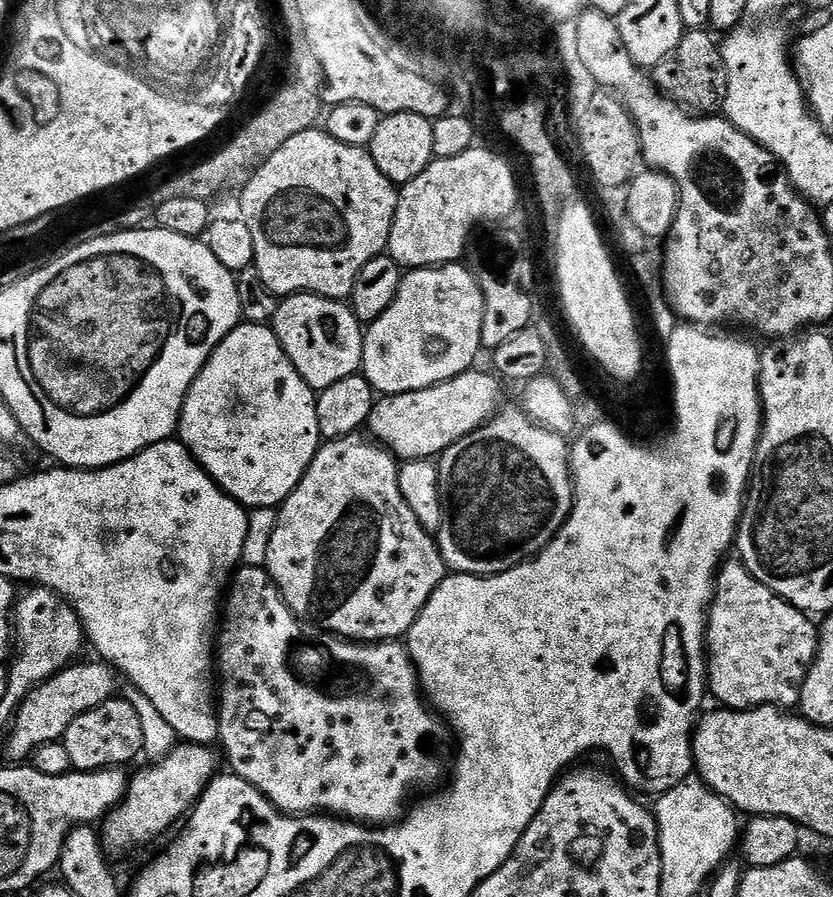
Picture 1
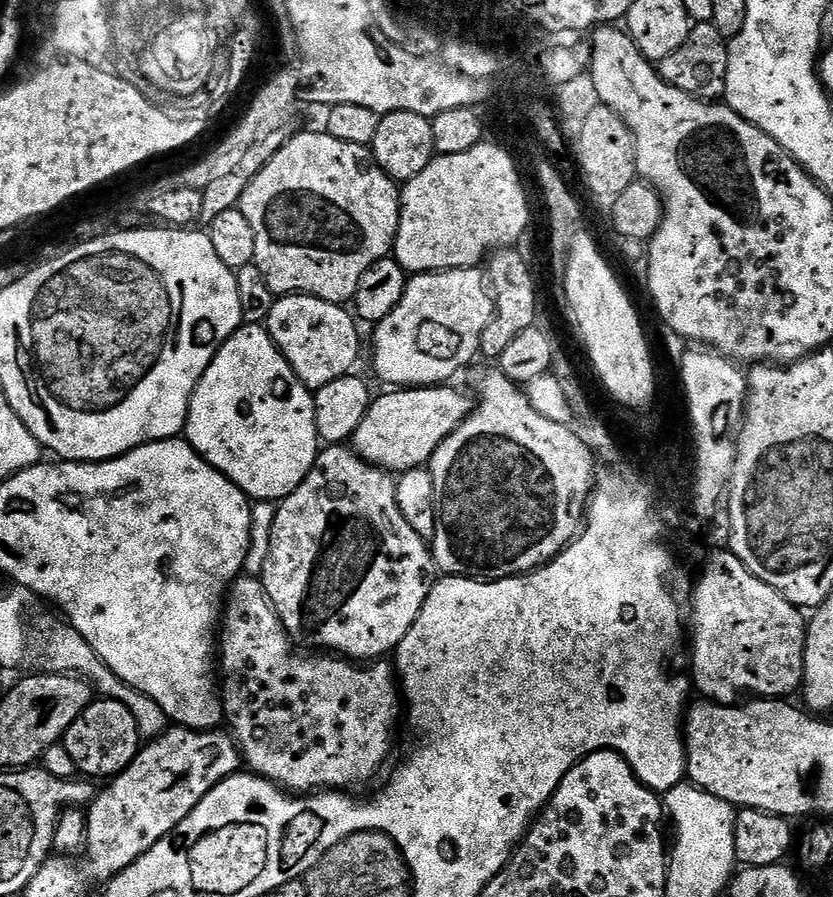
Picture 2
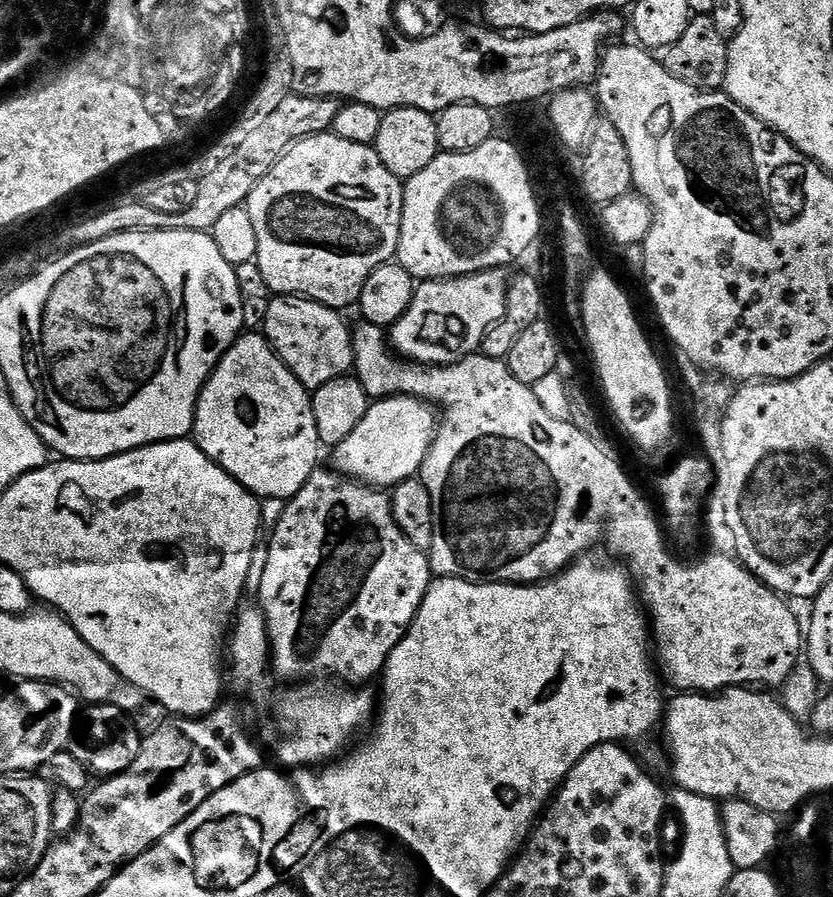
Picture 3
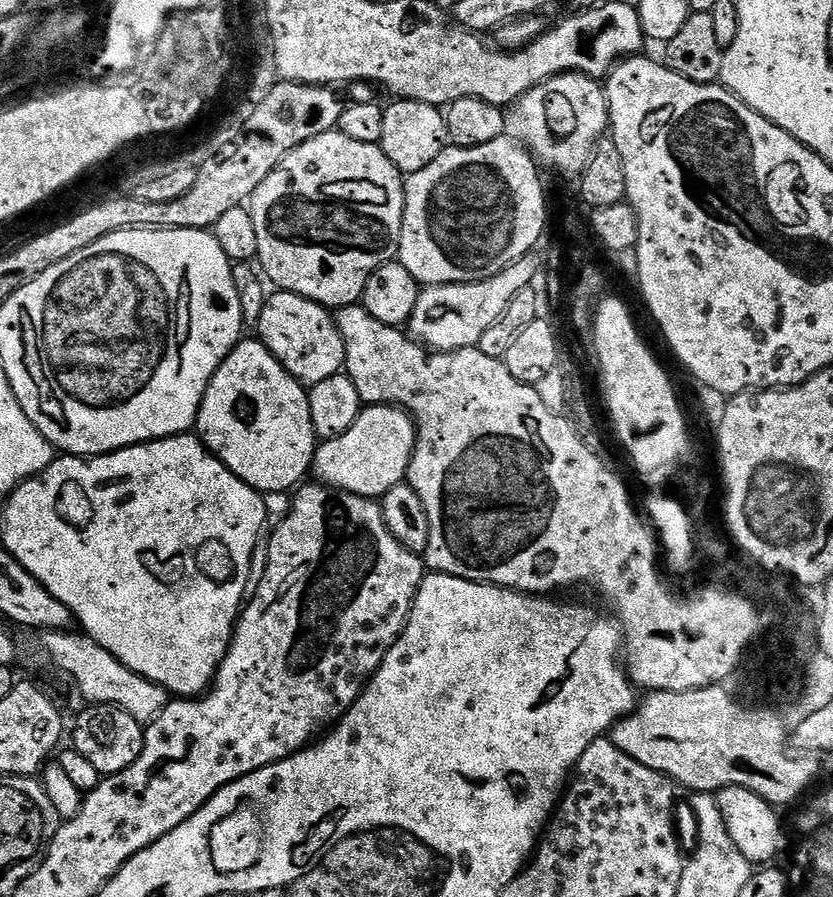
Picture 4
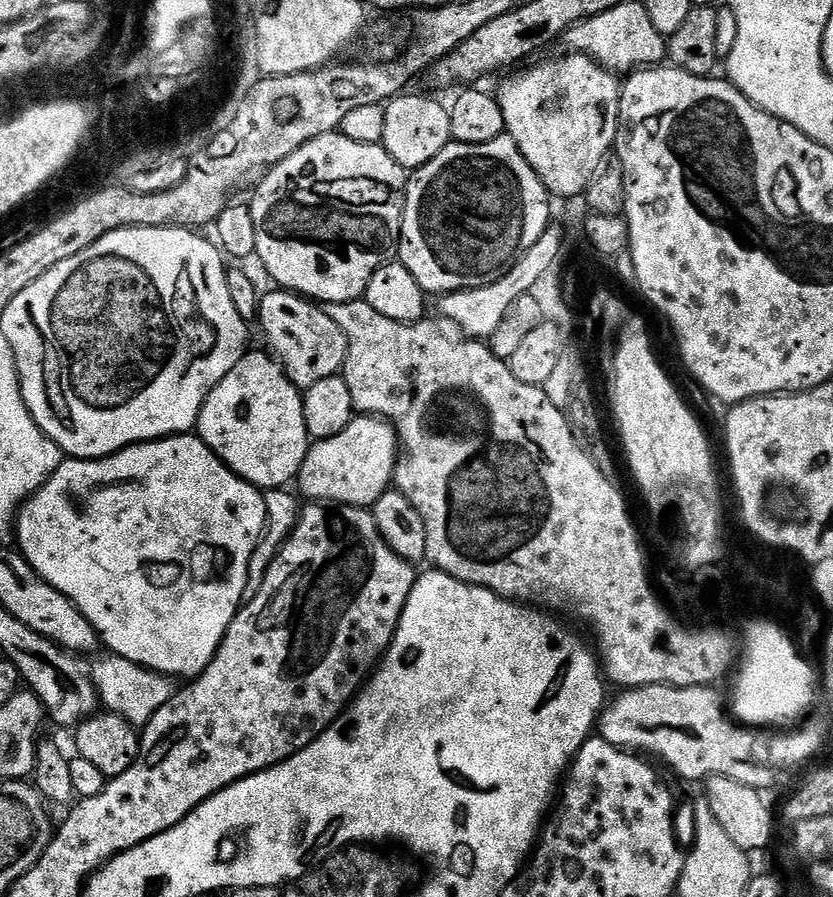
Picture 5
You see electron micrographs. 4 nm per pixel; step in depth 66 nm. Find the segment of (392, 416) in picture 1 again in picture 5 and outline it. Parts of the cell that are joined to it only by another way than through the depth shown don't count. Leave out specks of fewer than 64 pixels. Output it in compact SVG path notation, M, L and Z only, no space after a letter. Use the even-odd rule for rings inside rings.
M367 414L357 415L342 434L334 434L334 438L317 440L309 447L306 458L302 462L302 470L298 477L298 485L312 502L330 504L349 504L359 508L371 509L378 502L382 493L389 491L396 475L398 459L398 437L395 428L387 420L379 416Z

